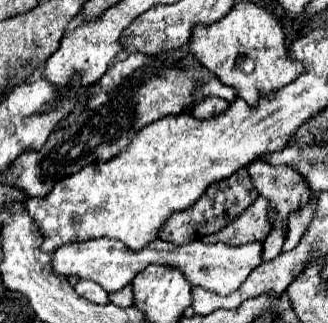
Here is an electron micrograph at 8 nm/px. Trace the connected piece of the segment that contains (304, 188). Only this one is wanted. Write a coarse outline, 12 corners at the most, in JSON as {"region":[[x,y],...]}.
{"region":[[250,163],[258,193],[274,207],[270,221],[286,229],[288,213],[310,197],[290,167]]}

